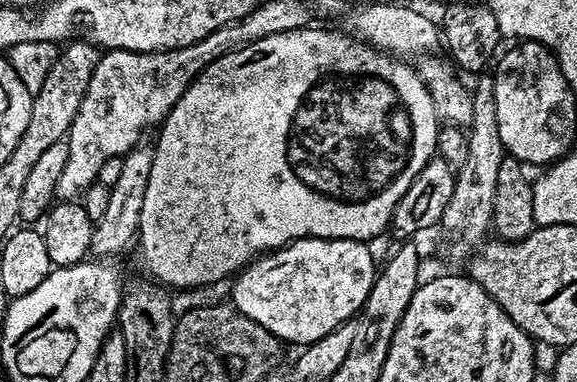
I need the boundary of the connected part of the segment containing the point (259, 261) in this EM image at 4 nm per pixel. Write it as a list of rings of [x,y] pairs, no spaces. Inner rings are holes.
[[[295,239],[252,259],[238,272],[229,287],[230,302],[284,344],[321,341],[325,333],[354,320],[369,297],[377,262],[367,247],[357,239]]]

